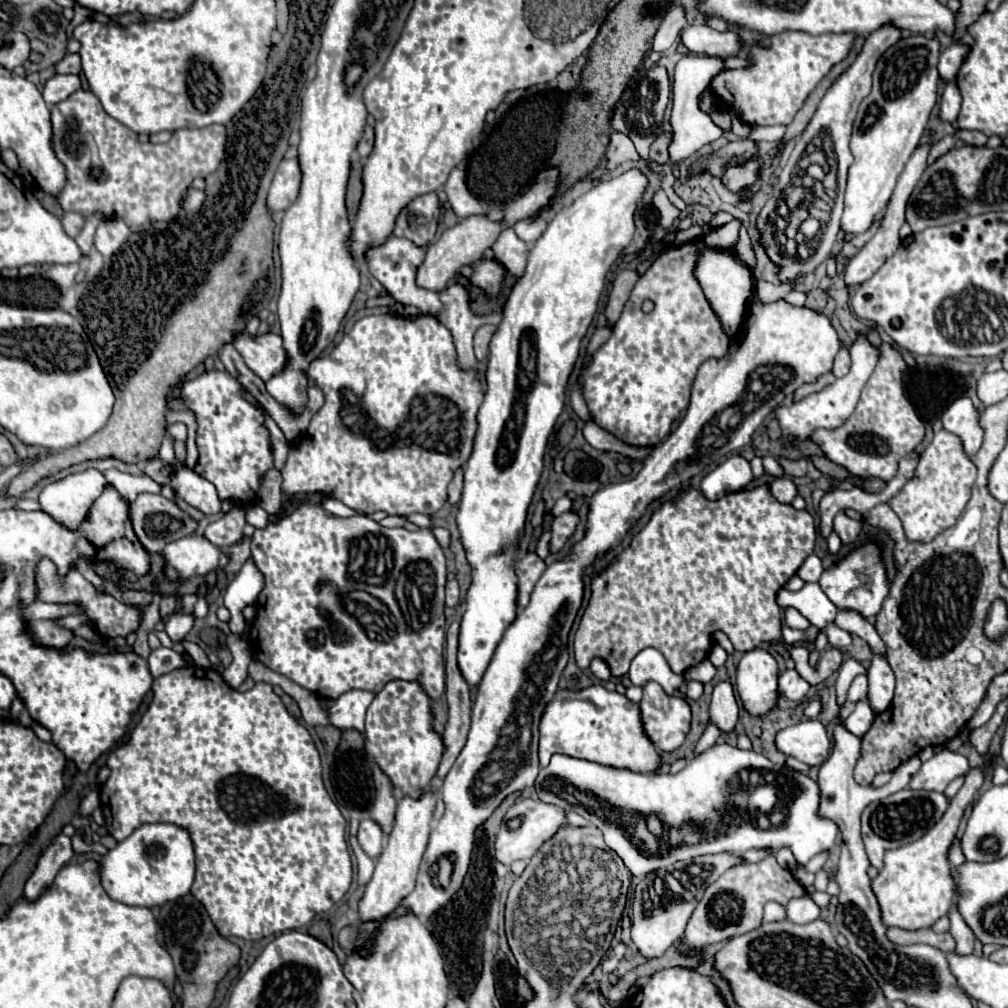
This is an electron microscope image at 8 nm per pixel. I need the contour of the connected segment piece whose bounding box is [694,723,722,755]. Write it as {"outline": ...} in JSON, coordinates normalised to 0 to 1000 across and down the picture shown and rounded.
{"outline":[[[704,717],[704,719],[702,719],[702,723],[698,725],[698,729],[694,731],[694,735],[690,737],[688,749],[694,749],[694,747],[698,747],[700,743],[704,743],[704,741],[710,737],[710,733],[712,733],[714,729],[716,729],[716,727],[714,727],[714,725],[712,725],[712,723],[710,723],[710,721]]]}

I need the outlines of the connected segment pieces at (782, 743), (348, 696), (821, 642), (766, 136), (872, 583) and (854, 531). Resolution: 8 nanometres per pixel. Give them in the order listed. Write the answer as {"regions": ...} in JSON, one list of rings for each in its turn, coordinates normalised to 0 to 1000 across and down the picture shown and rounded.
{"regions":[[[[796,713],[770,729],[770,741],[802,759],[815,759],[823,749],[825,735],[819,721],[810,713]]],[[[345,686],[337,693],[325,693],[325,707],[329,719],[335,723],[361,723],[361,711],[363,703],[371,695],[373,688],[369,686]]],[[[813,625],[810,638],[809,638],[809,643],[805,646],[805,651],[803,658],[805,661],[809,661],[809,654],[813,654],[813,648],[820,642],[820,631],[816,625]]],[[[768,124],[768,126],[750,126],[744,132],[744,138],[748,140],[774,140],[778,134],[780,126],[778,124]]],[[[865,533],[847,541],[837,553],[829,555],[825,563],[815,566],[812,580],[831,604],[847,604],[857,612],[867,612],[875,604],[875,598],[883,586],[883,576],[871,537]]],[[[835,507],[829,511],[829,515],[827,515],[827,527],[833,531],[833,535],[837,537],[837,539],[841,539],[841,541],[845,541],[845,539],[849,539],[849,537],[853,537],[853,533],[855,533],[855,521],[853,521],[853,517],[845,517],[845,515],[841,515]]]]}

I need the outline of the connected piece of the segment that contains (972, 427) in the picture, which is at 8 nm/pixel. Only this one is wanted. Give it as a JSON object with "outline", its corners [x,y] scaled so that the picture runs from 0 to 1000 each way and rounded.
{"outline":[[[956,392],[948,396],[933,414],[938,428],[950,432],[956,439],[956,445],[962,449],[962,453],[968,451],[968,447],[974,441],[974,426],[970,422],[972,408],[964,402],[964,398]]]}

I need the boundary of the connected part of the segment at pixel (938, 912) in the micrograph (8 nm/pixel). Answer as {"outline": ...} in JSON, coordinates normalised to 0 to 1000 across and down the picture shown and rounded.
{"outline":[[[964,763],[958,769],[958,775],[952,781],[952,785],[940,797],[940,803],[931,814],[931,818],[927,818],[911,834],[905,834],[903,838],[897,838],[879,846],[877,862],[865,874],[865,882],[875,902],[875,914],[881,920],[893,920],[903,924],[917,922],[917,920],[925,920],[933,910],[940,906],[946,892],[946,884],[948,884],[944,858],[940,854],[940,842],[944,840],[944,834],[948,832],[950,816],[956,805],[962,801],[964,793],[970,789],[974,777],[976,777],[976,765]]]}

